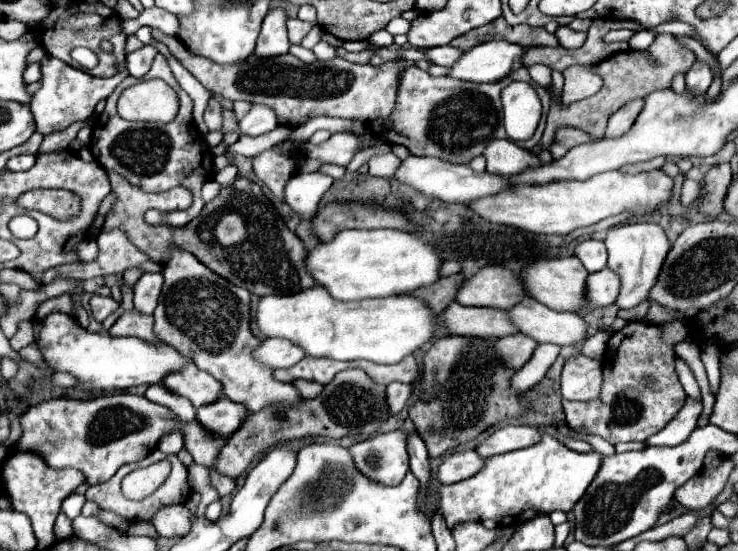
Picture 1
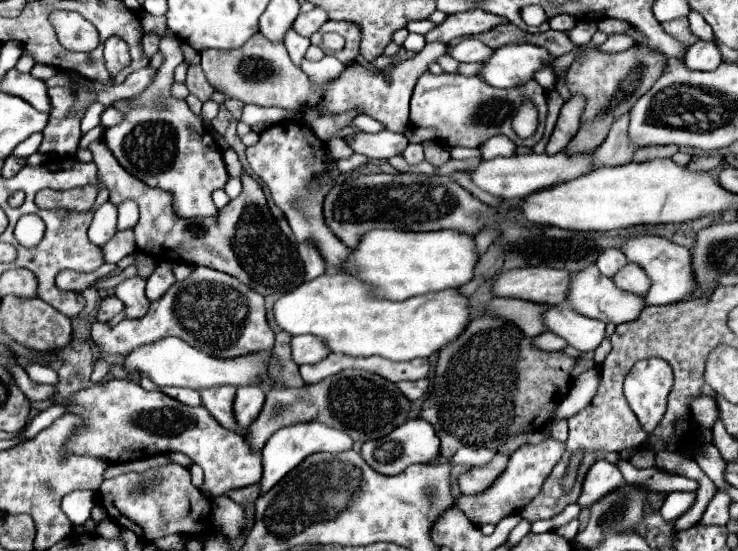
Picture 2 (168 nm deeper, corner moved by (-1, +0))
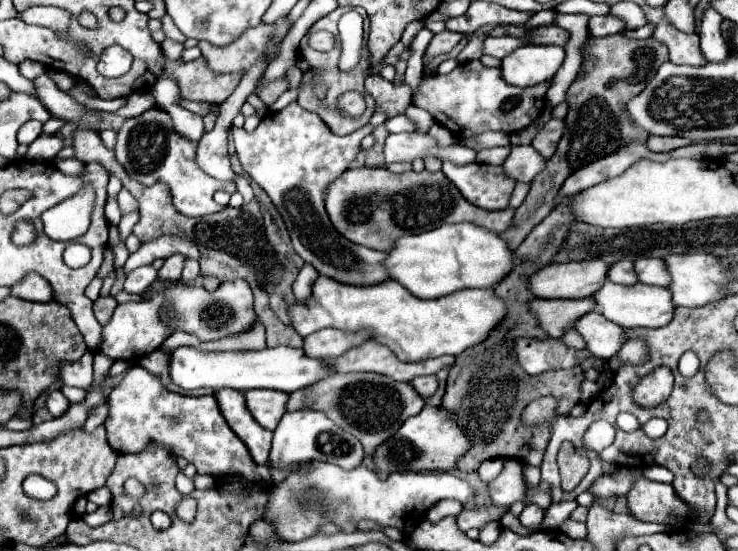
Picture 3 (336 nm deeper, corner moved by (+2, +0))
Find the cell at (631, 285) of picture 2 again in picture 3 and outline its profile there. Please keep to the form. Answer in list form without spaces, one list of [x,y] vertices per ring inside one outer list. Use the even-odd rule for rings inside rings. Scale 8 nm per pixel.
[[[639,258],[635,260],[635,272],[641,284],[669,286],[669,274],[661,258]]]

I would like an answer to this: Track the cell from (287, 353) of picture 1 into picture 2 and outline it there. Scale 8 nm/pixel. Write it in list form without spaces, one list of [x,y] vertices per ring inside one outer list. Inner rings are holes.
[[[306,334],[306,336],[294,336],[292,338],[292,360],[300,364],[316,364],[328,356],[328,346],[324,346],[324,340],[318,336]]]

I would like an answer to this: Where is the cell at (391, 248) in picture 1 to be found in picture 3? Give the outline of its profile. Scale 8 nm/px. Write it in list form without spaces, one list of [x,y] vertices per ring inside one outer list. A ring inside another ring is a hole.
[[[461,222],[397,238],[387,252],[383,266],[389,272],[389,278],[397,280],[413,296],[437,298],[461,288],[491,288],[513,270],[515,258],[499,234]]]

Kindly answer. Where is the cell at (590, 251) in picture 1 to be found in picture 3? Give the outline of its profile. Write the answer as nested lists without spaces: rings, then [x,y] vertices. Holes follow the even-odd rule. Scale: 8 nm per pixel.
[[[617,260],[615,264],[609,266],[607,272],[609,280],[615,284],[623,284],[623,286],[631,286],[637,282],[637,276],[633,272],[633,262],[631,260]]]

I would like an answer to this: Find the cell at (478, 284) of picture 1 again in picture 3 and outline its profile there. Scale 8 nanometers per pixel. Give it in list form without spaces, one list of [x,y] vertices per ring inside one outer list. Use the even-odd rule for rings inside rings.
[[[583,260],[567,264],[547,264],[529,276],[529,290],[537,298],[587,298],[605,282],[607,264],[601,260]]]

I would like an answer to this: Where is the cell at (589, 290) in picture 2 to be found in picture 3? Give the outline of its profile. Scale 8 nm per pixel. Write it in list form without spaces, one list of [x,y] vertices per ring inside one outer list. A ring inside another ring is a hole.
[[[605,280],[603,286],[591,296],[595,300],[595,310],[603,314],[607,320],[623,326],[623,328],[659,328],[665,326],[673,318],[673,304],[667,288],[661,286],[647,286],[647,284],[633,284],[621,286]]]

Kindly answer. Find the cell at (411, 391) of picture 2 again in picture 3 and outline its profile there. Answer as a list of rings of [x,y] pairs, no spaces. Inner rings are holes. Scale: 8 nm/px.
[[[419,376],[411,380],[411,386],[417,388],[417,394],[421,398],[429,398],[437,390],[437,378],[435,376]]]

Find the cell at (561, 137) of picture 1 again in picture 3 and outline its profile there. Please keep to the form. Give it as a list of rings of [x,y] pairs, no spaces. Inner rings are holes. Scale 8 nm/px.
[[[559,118],[549,120],[549,122],[539,130],[539,134],[535,136],[533,148],[535,148],[541,156],[551,158],[551,156],[555,154],[555,150],[557,150],[557,144],[559,144],[563,132],[565,132],[565,122],[563,122],[563,120],[559,120]]]

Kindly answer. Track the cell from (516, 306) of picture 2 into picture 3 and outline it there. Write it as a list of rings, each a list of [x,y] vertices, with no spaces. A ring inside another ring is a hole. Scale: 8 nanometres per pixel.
[[[581,298],[581,300],[529,300],[529,312],[533,312],[541,324],[541,328],[551,336],[559,338],[565,328],[571,328],[571,324],[591,312],[595,308],[593,298]]]

